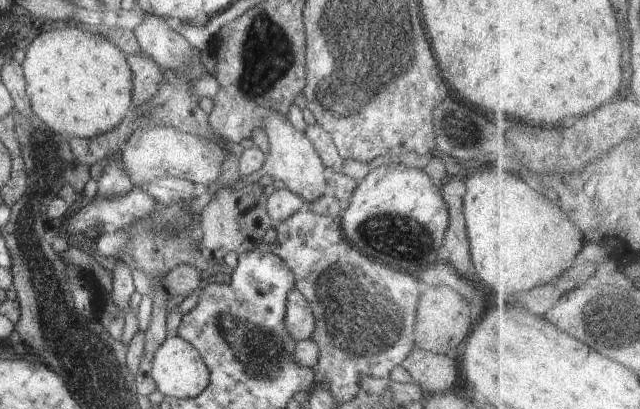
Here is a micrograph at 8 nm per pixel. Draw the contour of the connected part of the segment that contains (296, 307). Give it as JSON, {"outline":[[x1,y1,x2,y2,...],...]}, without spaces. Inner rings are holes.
{"outline":[[300,291,288,293,284,319,285,329,294,342,308,340,315,331,315,316]]}

